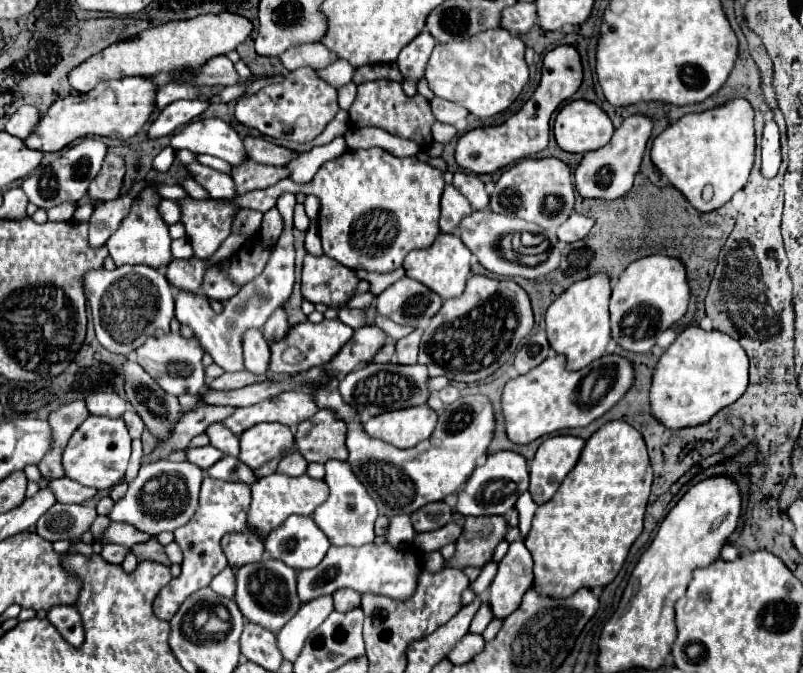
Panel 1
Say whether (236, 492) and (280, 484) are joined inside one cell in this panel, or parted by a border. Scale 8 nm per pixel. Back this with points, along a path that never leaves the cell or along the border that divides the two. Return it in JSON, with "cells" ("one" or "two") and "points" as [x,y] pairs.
{"cells":"two","points":[[250,486],[252,499],[249,507],[247,521],[254,530]]}

